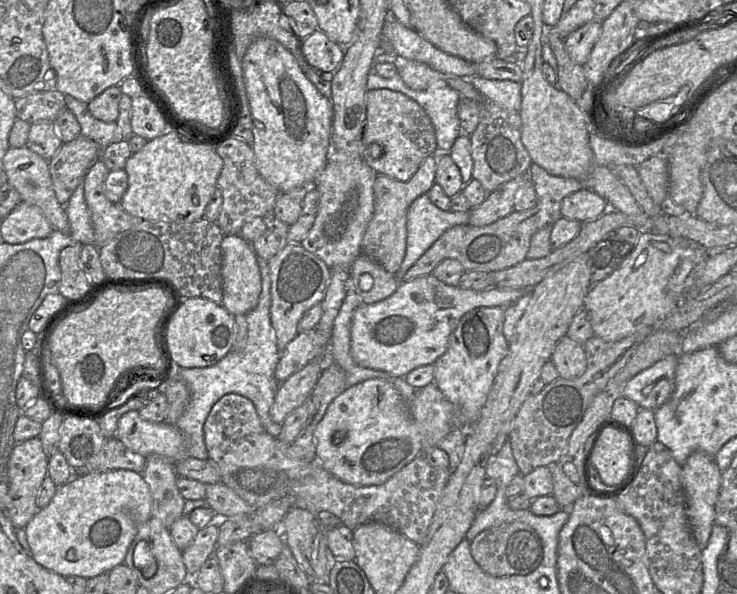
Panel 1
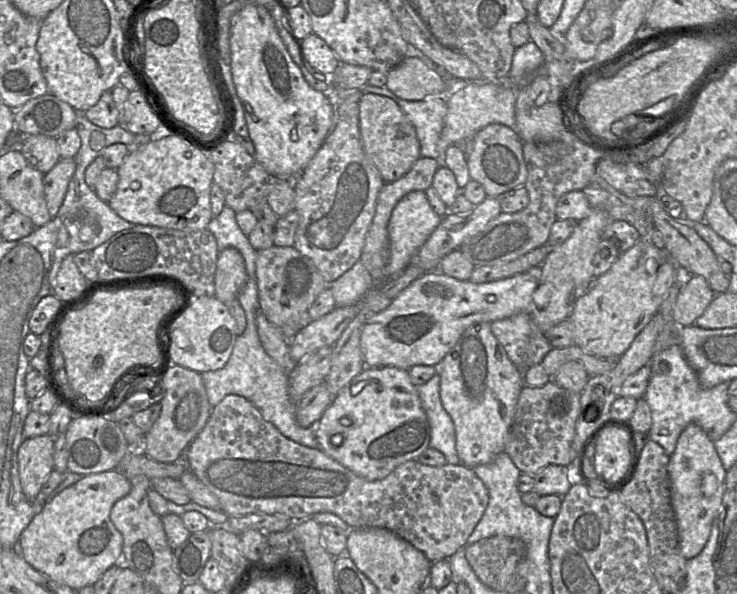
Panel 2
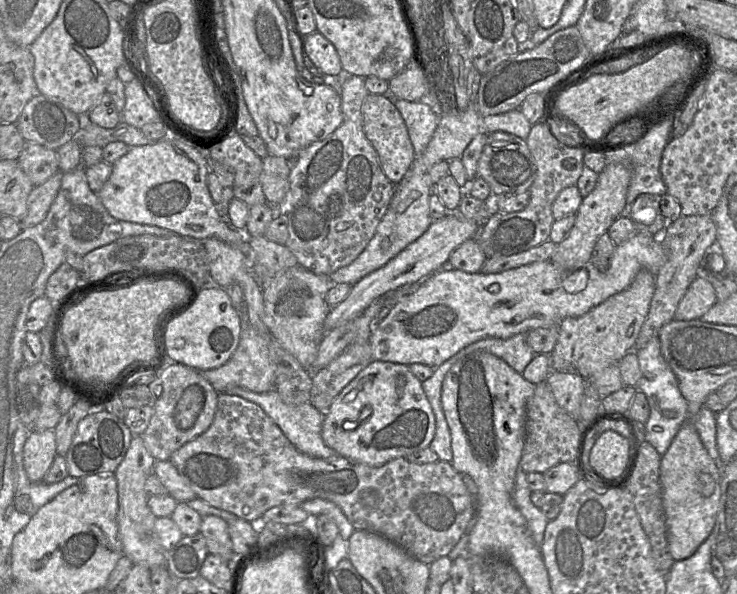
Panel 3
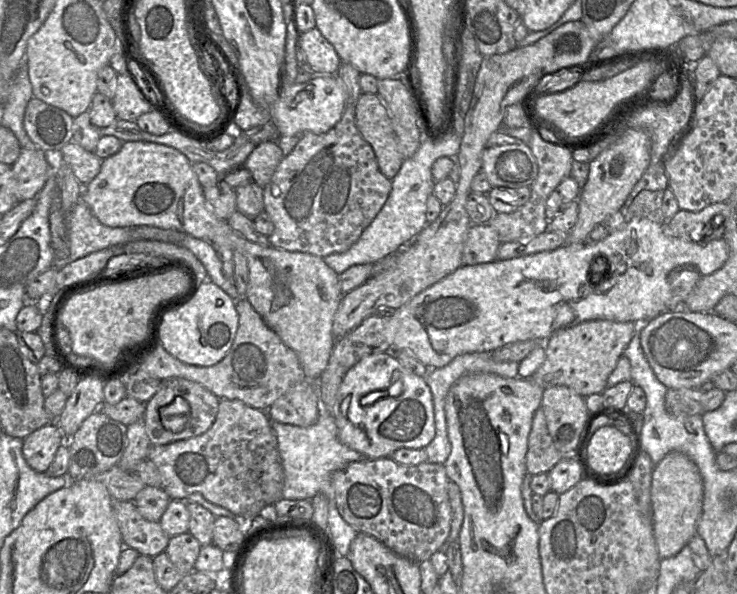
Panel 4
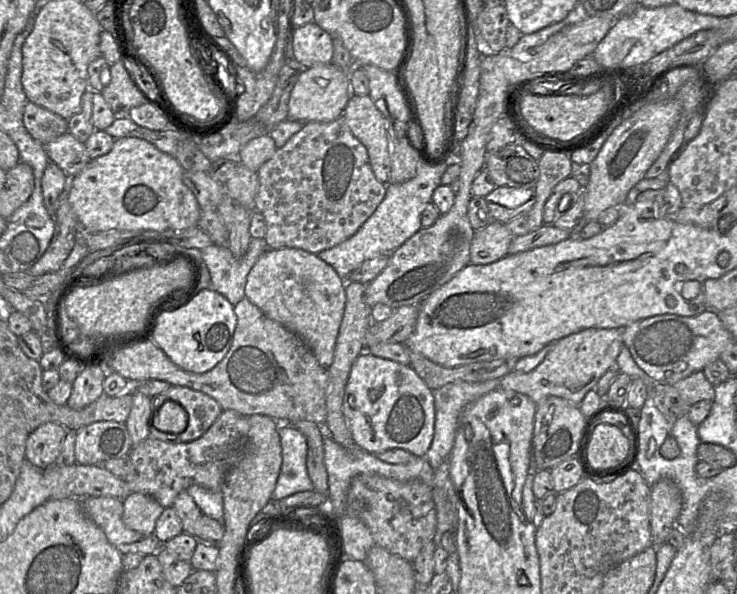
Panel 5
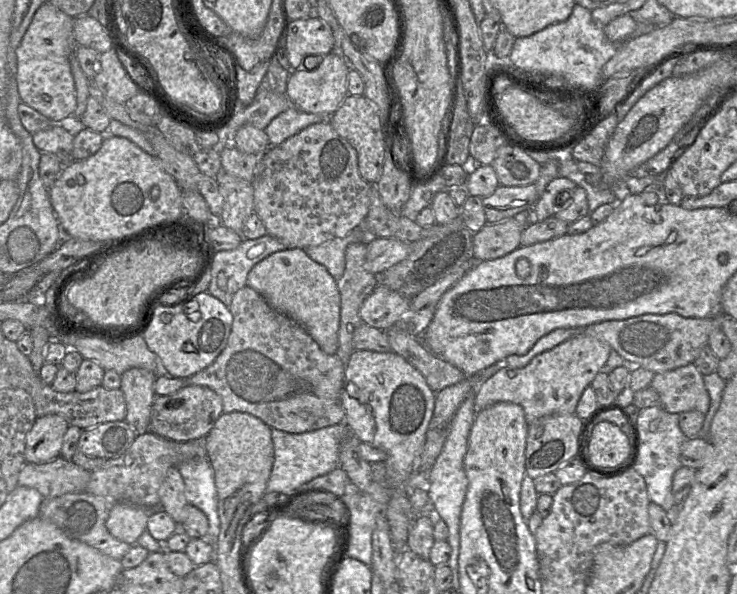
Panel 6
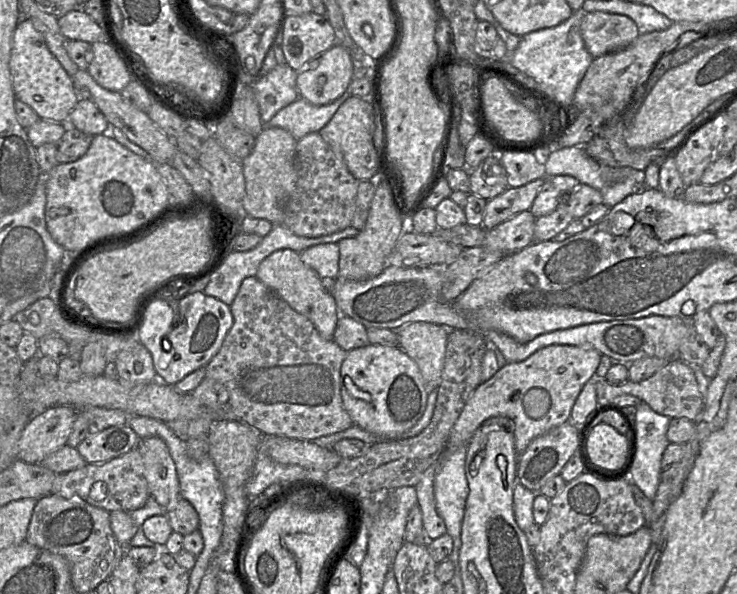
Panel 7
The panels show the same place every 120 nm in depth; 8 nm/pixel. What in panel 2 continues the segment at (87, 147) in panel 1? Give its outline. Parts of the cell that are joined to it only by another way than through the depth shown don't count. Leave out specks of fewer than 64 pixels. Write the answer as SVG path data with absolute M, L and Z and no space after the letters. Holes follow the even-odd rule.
M60 158L55 166L44 174L44 196L51 218L54 218L60 209L75 169L74 158Z

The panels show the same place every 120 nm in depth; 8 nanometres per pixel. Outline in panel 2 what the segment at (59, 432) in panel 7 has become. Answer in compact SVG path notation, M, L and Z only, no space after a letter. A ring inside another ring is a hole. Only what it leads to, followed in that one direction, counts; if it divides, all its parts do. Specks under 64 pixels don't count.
M48 434L22 440L17 454L20 485L28 501L33 501L53 468L54 440Z

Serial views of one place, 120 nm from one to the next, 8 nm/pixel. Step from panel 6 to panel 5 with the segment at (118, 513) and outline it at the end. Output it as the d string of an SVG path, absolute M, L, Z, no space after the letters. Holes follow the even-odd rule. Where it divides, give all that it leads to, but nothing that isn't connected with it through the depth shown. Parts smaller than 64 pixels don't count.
M133 492L122 500L125 526L142 534L153 534L155 524L164 510L153 497Z

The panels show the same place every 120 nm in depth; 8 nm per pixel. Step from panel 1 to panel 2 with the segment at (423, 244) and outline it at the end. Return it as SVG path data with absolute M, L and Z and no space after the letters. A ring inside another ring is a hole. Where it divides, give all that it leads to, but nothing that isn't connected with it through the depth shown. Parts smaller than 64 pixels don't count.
M411 191L402 197L393 209L388 224L390 262L383 270L386 279L393 279L411 264L414 255L440 224L442 218L431 207L425 191Z

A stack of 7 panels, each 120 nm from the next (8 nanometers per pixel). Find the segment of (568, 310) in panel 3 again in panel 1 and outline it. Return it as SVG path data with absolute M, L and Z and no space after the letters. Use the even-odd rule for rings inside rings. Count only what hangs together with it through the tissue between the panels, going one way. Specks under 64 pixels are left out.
M432 274L402 281L387 299L374 304L360 305L352 318L351 355L354 362L364 368L380 370L391 376L403 377L415 368L434 364L448 348L451 332L468 312L480 307L507 307L526 293L523 289L491 287L482 291L447 285Z

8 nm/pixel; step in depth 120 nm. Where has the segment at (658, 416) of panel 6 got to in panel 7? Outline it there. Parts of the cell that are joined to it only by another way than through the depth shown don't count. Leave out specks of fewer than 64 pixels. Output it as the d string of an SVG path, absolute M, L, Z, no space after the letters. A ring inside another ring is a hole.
M640 402L640 404L636 406L636 423L634 424L637 429L637 453L628 480L635 483L651 501L654 500L658 486L661 482L661 461L663 453L670 443L666 434L671 419L672 418L656 413L645 402Z

